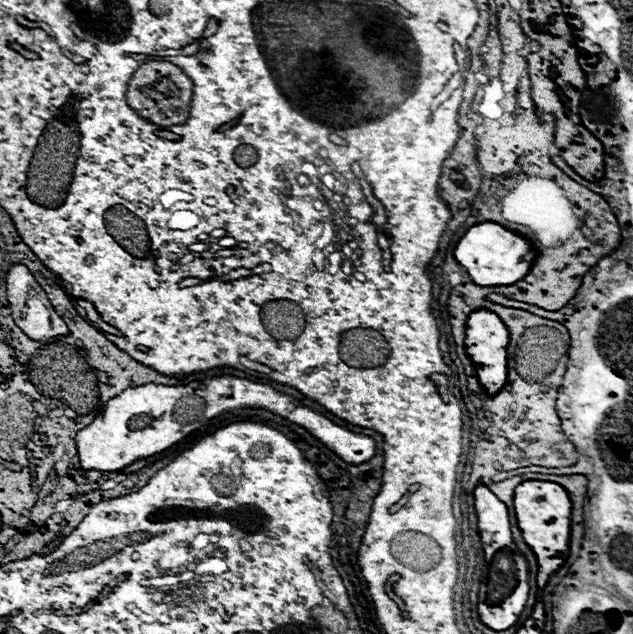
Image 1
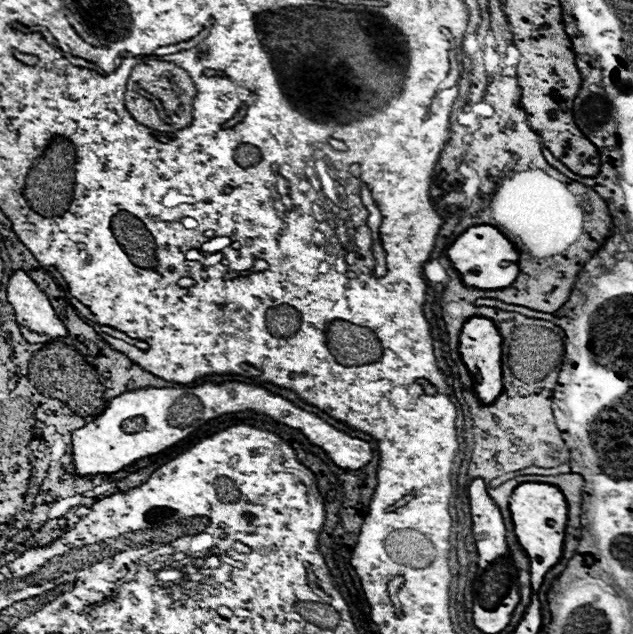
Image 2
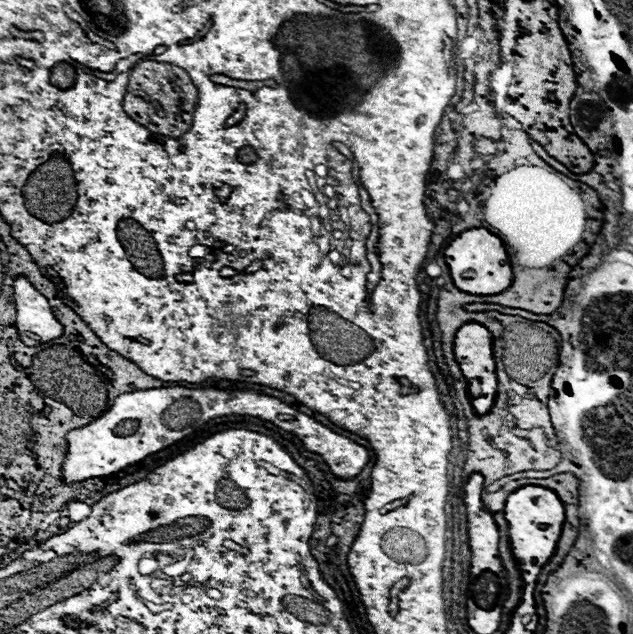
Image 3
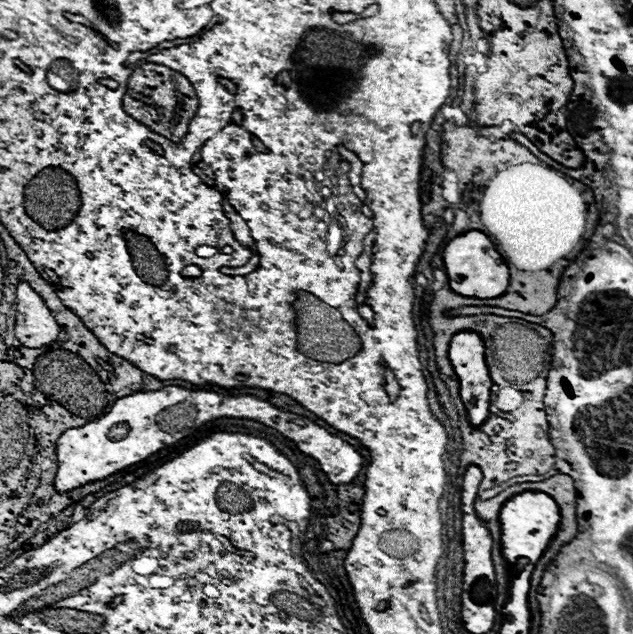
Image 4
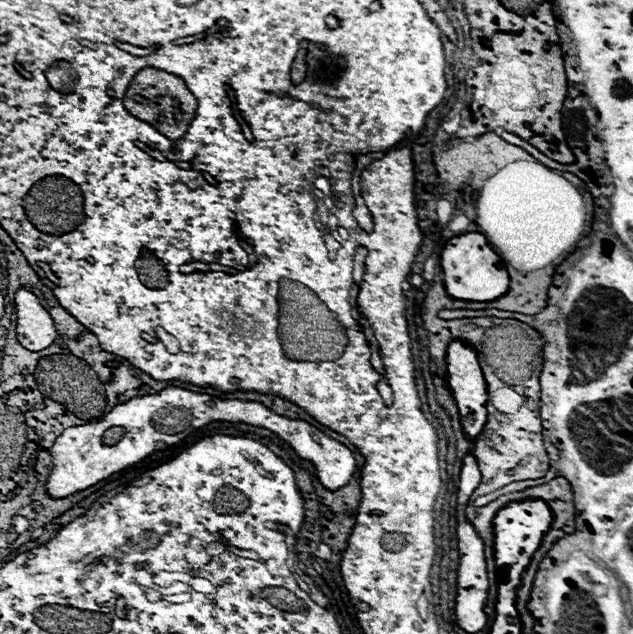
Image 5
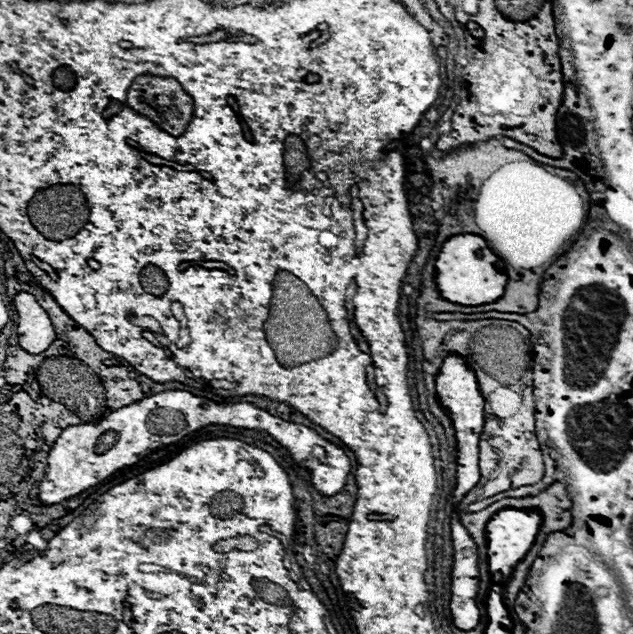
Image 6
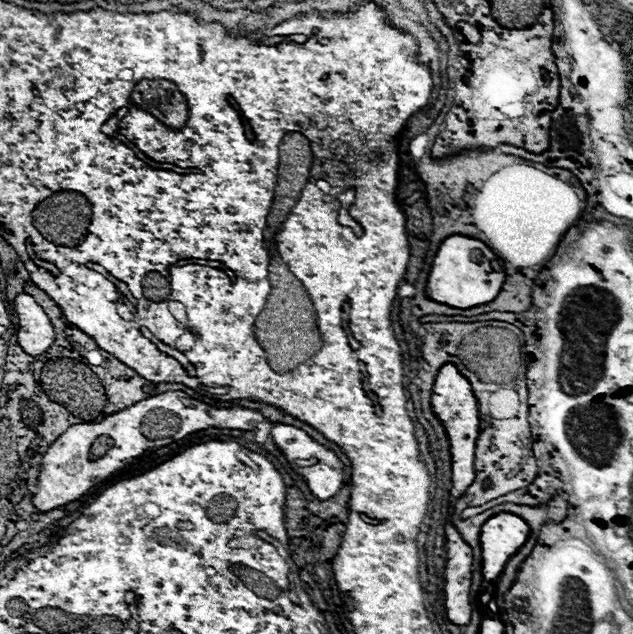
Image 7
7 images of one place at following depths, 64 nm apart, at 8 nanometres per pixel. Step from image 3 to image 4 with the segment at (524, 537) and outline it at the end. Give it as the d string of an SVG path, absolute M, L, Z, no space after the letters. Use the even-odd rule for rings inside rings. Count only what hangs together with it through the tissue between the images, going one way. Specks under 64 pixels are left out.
M524 492L520 496L510 498L502 510L500 510L500 526L502 526L502 536L500 542L504 542L502 556L512 568L521 568L515 575L509 587L510 598L501 610L501 613L516 614L516 610L528 610L527 596L530 588L530 577L534 564L538 562L540 554L546 550L552 534L558 528L560 522L560 510L556 502L542 492Z

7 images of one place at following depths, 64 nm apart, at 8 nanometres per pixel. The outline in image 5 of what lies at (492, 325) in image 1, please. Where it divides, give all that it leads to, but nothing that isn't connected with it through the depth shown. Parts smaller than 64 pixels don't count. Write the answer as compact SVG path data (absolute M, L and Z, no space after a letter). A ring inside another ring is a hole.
M452 342L448 352L446 352L446 386L448 386L450 394L452 394L452 400L458 406L464 436L468 440L476 440L476 436L482 432L482 428L486 424L488 392L486 392L486 382L482 378L480 364L476 360L476 352L470 346L462 344L462 342Z

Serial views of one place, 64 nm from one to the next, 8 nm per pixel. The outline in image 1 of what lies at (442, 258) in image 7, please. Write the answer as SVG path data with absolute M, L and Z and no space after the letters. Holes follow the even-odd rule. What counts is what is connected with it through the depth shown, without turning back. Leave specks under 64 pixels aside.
M494 222L472 226L454 248L456 262L466 268L470 280L478 286L510 286L518 282L528 272L534 254L536 252L532 250L532 244L528 244L528 240L524 240L520 234L512 234L510 230Z

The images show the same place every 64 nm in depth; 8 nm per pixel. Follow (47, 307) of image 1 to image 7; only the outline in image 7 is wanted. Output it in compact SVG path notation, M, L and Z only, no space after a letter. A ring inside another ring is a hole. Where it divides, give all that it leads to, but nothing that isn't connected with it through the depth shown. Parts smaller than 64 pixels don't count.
M18 294L14 298L14 308L18 314L18 344L28 356L44 354L54 342L54 328L46 312L28 294Z

